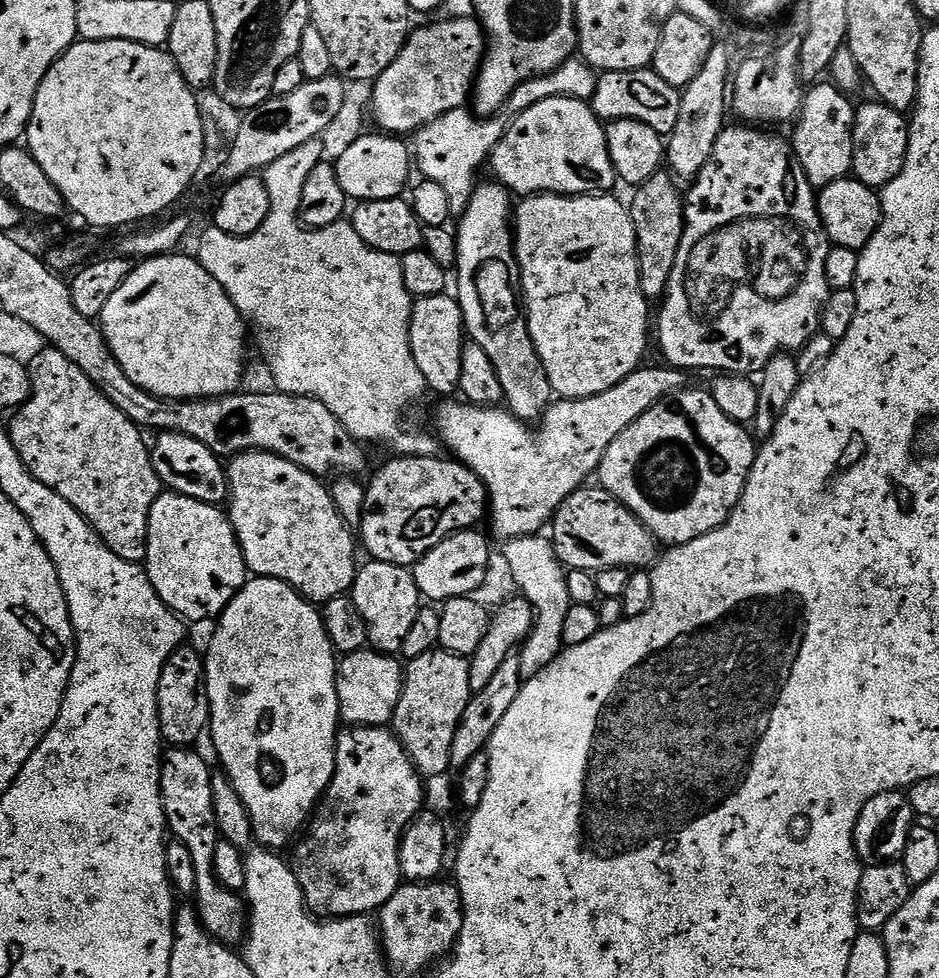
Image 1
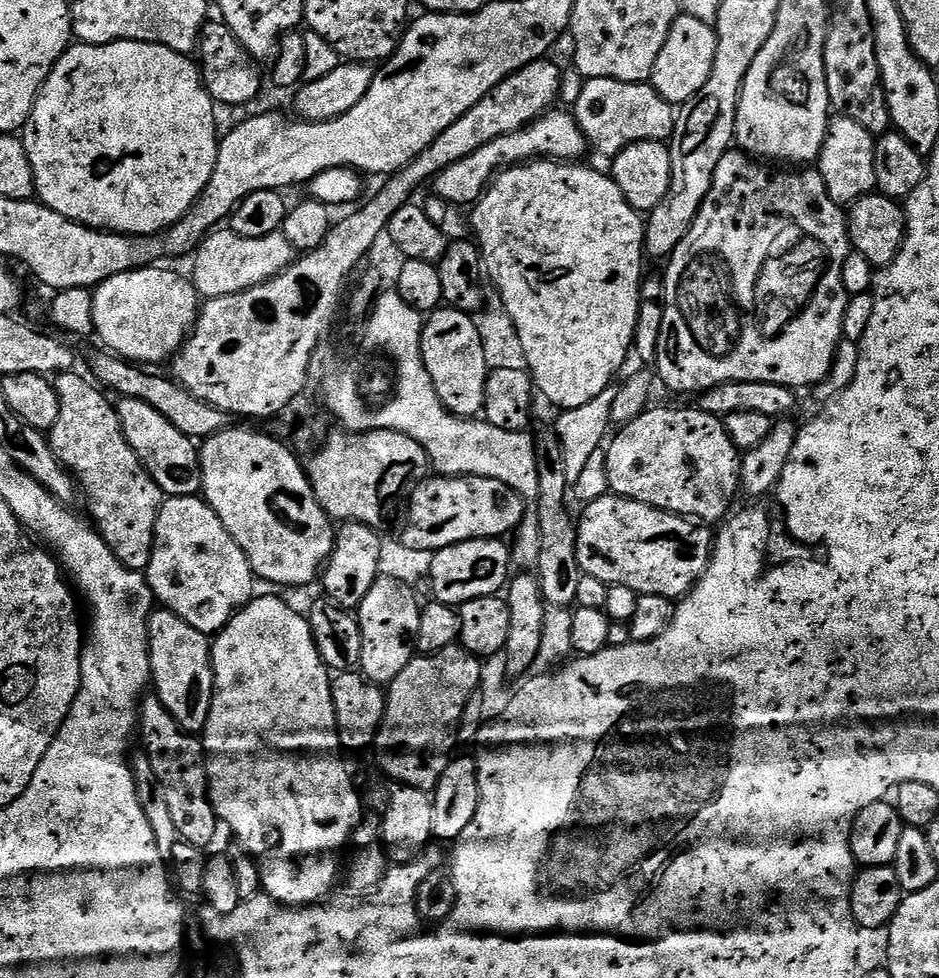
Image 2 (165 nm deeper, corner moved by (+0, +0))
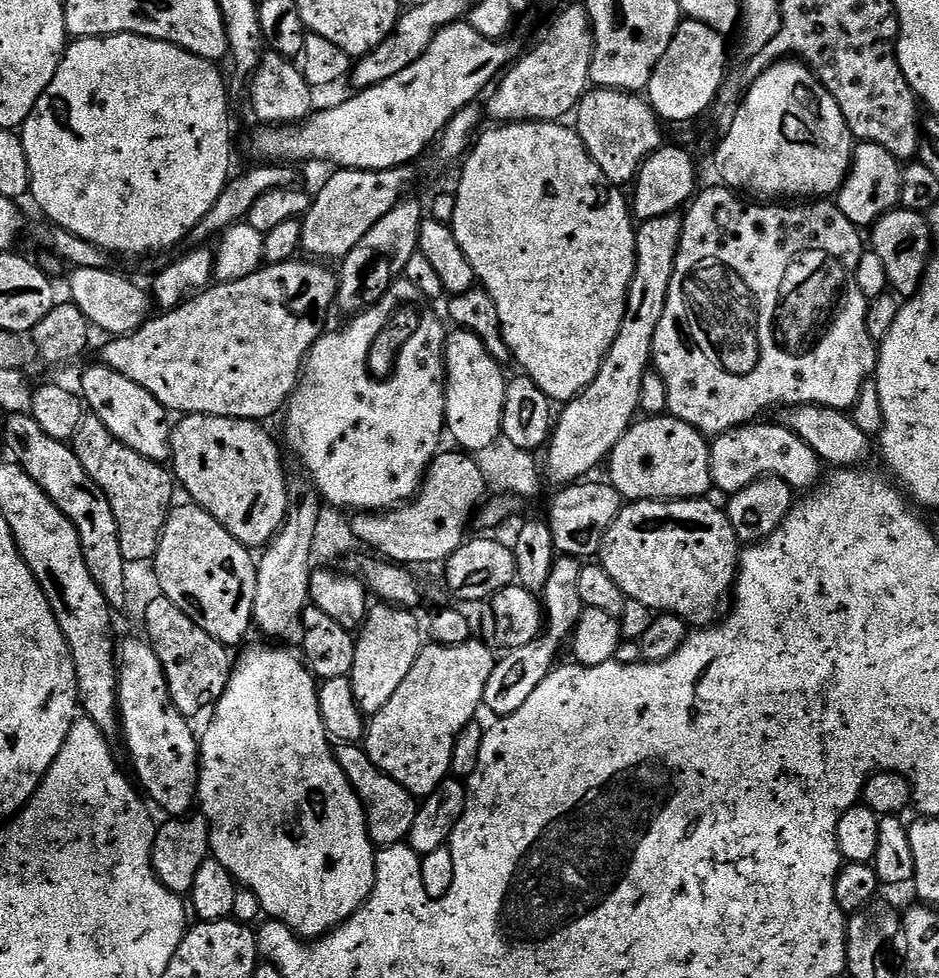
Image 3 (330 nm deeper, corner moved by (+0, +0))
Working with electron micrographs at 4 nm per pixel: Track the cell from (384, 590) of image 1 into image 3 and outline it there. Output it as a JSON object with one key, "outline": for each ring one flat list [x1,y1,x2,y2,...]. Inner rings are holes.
{"outline":[[383,602,377,603,369,607,364,623,355,637,354,666,350,679,354,698,365,717,375,716,378,710,382,710,382,706,386,706,386,702,390,702,390,698,394,698,394,690,402,686,406,674,410,674,410,666,414,666,418,658,422,641,420,641,420,628,412,615,413,613,407,608]]}

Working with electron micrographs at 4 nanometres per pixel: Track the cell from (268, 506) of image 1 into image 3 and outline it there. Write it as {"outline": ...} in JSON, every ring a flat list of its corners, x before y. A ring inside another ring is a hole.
{"outline":[[185,415,183,418,177,419,172,429,172,455,170,457,170,468,174,473,175,479,182,487,188,491,187,499,191,503,197,504,199,508,205,508,217,522,222,525,237,542,243,544,249,550,260,550,267,545,268,541,279,532,284,524,284,519,288,513,288,481,289,477,284,476,284,464,280,461,281,445,272,441,270,433,264,429,257,421,254,420,231,420,225,416,194,416]]}

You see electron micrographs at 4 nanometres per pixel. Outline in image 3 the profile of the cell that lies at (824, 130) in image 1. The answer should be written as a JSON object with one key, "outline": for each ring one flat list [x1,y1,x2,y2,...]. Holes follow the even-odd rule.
{"outline":[[857,143,852,149,852,165,848,171,848,177,845,178,844,184,840,187,839,192,834,197,836,207,850,218,850,222,855,228,861,230,871,229,876,221,883,218,886,213,893,212,900,204,900,169,901,161,895,160,893,156,882,146,877,144]]}

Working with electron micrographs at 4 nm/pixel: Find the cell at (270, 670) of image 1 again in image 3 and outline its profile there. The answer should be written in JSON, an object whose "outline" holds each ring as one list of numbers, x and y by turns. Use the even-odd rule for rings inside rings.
{"outline":[[256,644,248,648,232,666,228,676,228,685,222,698,216,701,211,713,212,721,208,724,204,736,199,737,200,746,200,786,198,789,198,808,208,822,210,832,210,852,226,870,236,879,241,888,248,888,258,898,260,911,265,917,278,920,285,924,292,933,309,941,315,942,321,936,328,935,339,928,362,905,367,904,374,890,376,881,376,854,372,839,368,837,368,819,364,817,364,807,356,791,350,786,342,766,338,766,333,741,322,722,322,714,318,706,317,677,313,676,307,663,299,655,287,652,284,648,274,648,266,644]]}

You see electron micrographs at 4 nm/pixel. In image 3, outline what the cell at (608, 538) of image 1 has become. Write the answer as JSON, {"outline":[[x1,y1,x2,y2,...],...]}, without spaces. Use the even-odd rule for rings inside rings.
{"outline":[[711,499,637,500,621,507,618,518,610,526,598,553,606,574,618,582,625,597,642,602,656,614,681,616,693,629,707,628,717,623,724,595,733,591,740,566,742,545,730,526,727,511,715,508]]}

